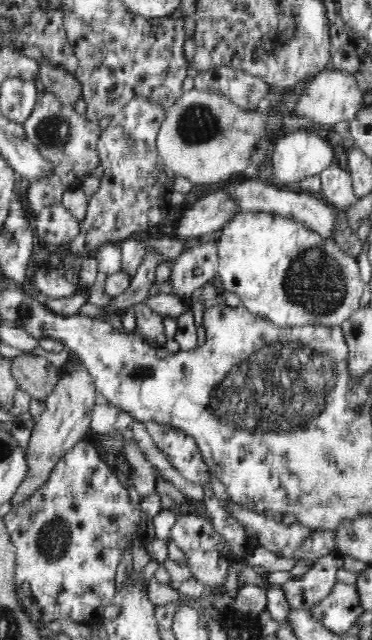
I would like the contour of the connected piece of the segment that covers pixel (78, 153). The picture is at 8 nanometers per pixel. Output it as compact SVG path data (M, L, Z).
M40 90L33 111L31 111L31 115L29 115L23 124L29 141L32 141L41 152L41 155L54 165L54 172L47 178L47 183L41 183L45 187L29 187L26 190L28 211L33 217L36 217L44 207L60 204L63 191L67 191L67 189L73 187L80 187L84 178L100 165L96 147L102 130L98 126L98 122L89 120L86 116L75 112L75 108L71 104L61 104L52 93L44 90Z

